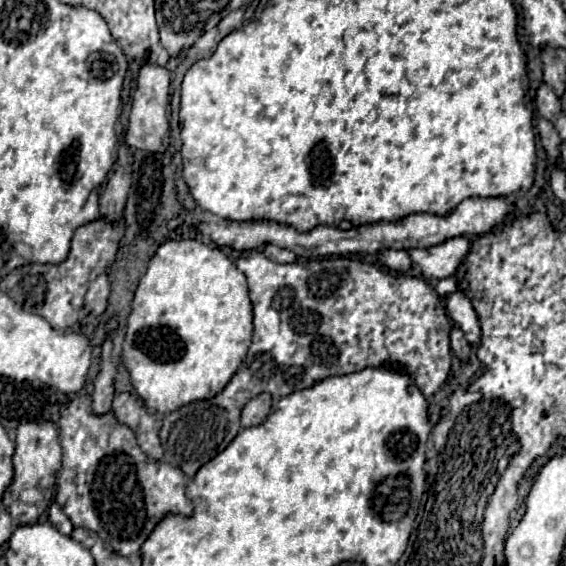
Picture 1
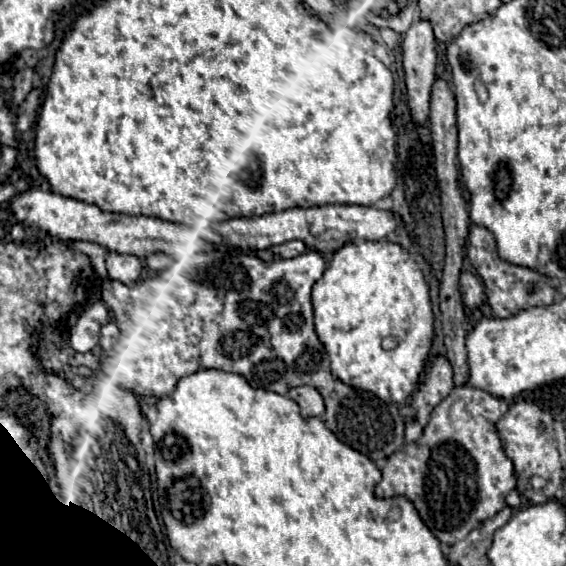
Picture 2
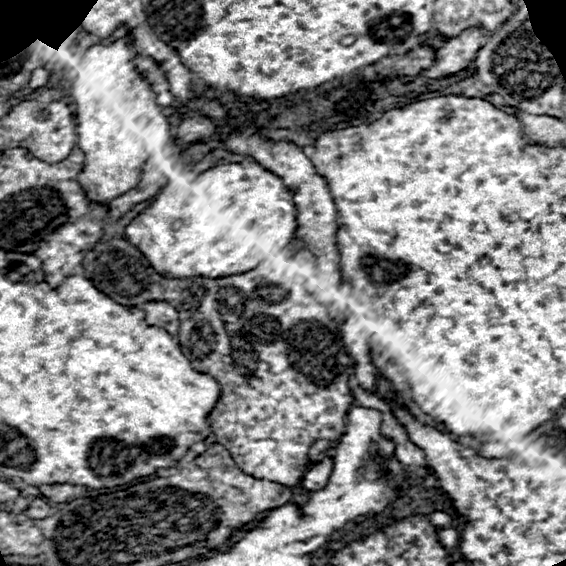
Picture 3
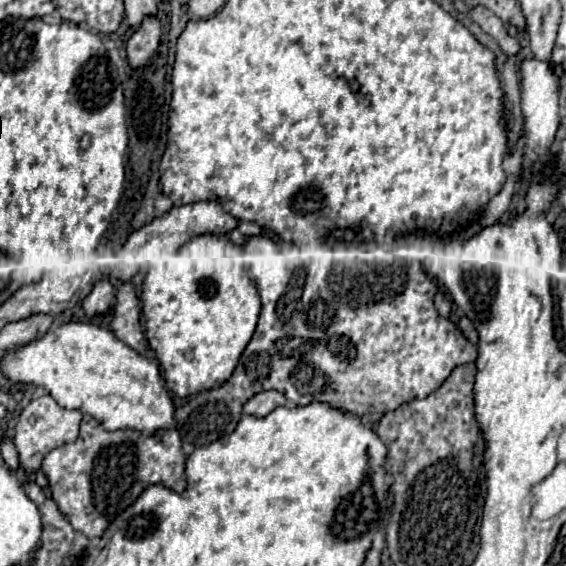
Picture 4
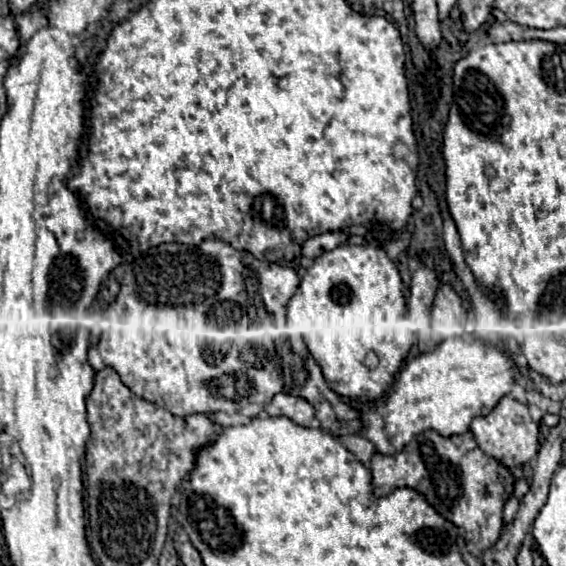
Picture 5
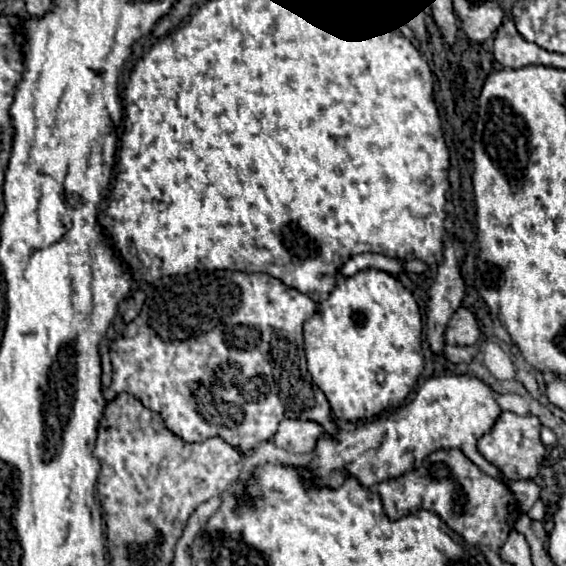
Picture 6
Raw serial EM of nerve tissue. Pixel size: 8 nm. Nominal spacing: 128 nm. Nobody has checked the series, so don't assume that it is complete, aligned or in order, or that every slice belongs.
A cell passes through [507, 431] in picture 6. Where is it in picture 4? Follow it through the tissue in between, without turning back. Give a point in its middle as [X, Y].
[43, 426]

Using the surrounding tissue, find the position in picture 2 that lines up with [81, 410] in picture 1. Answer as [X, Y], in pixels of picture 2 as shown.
[487, 405]

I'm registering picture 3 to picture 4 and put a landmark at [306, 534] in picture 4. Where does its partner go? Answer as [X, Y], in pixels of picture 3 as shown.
[64, 414]

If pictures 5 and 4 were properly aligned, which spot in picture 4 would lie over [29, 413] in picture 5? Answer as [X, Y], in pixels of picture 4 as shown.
[530, 416]

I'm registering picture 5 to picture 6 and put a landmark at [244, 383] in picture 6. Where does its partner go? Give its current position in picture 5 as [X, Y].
[233, 355]

